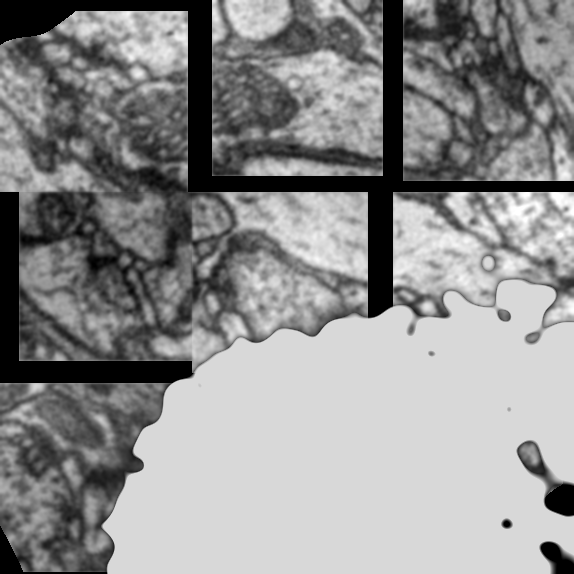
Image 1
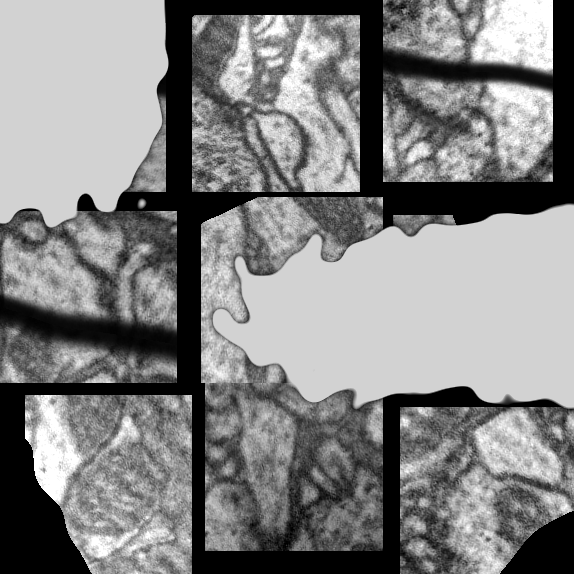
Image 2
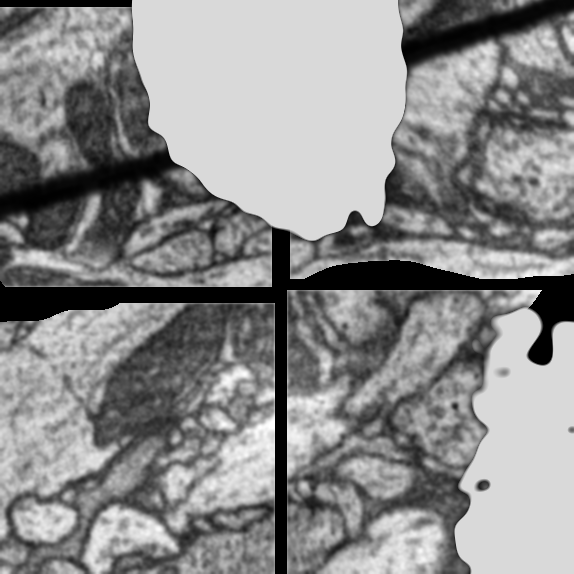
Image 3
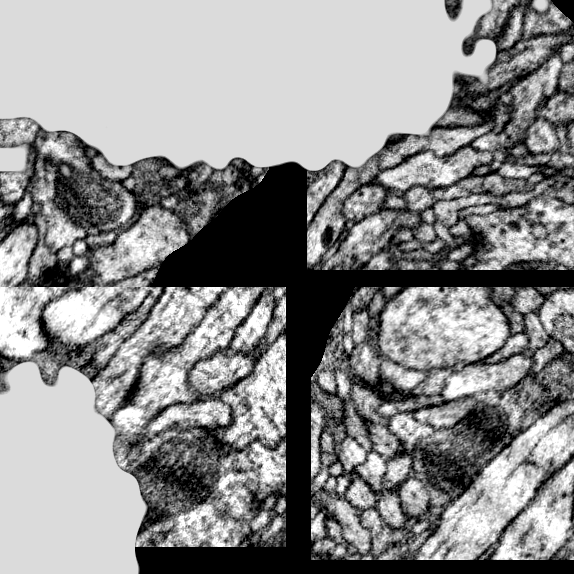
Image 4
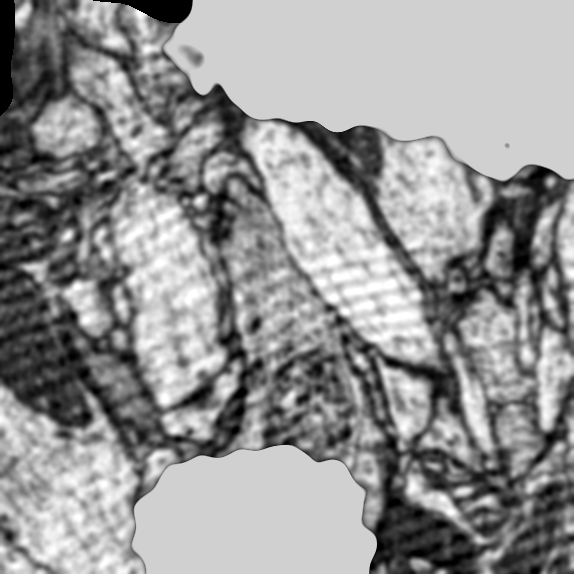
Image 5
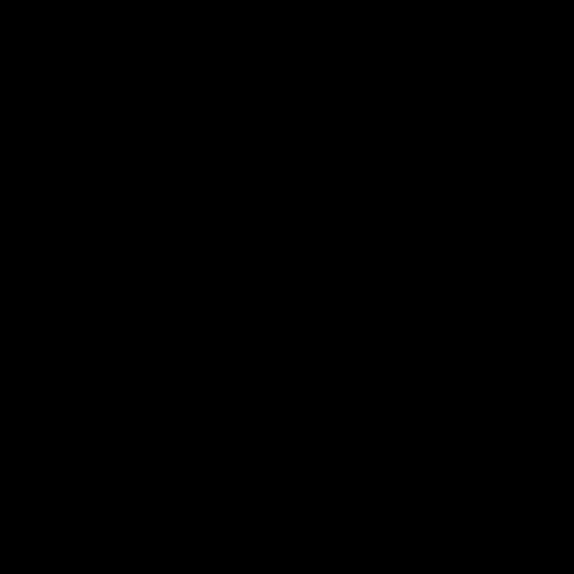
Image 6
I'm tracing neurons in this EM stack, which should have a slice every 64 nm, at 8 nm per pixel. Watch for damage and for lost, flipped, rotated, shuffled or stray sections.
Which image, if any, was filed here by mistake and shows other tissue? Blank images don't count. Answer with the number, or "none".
4

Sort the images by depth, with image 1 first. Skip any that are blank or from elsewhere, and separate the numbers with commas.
1, 2, 5, 3

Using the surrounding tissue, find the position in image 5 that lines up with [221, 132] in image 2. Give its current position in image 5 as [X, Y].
[362, 447]

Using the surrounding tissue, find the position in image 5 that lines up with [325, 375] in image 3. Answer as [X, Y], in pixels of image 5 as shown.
[106, 176]

